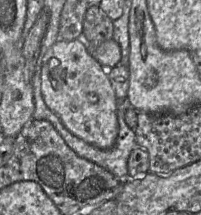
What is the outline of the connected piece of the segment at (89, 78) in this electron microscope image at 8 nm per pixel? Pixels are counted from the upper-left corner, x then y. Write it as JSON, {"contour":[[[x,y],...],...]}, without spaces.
{"contour":[[[82,38],[56,41],[44,55],[41,93],[47,107],[76,137],[99,148],[113,147],[119,132],[117,97],[104,68],[89,53]]]}

